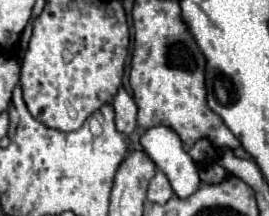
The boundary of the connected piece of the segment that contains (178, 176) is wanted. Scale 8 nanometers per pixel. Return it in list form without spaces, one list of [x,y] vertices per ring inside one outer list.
[[[166,126],[146,130],[140,138],[146,154],[168,176],[178,198],[190,198],[200,188],[200,176],[194,160],[182,148],[178,134]]]

